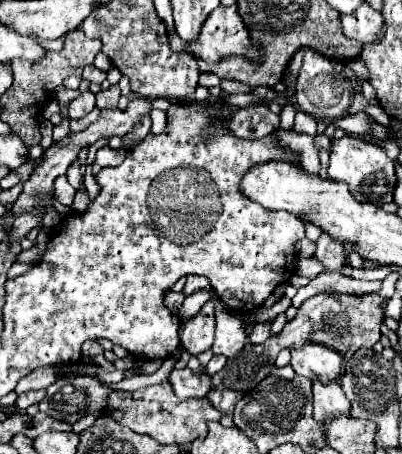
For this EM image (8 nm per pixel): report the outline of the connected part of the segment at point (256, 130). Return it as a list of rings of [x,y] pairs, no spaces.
[[[257,104],[235,110],[227,120],[227,126],[237,138],[257,140],[279,128],[279,116],[273,114],[265,104]]]

